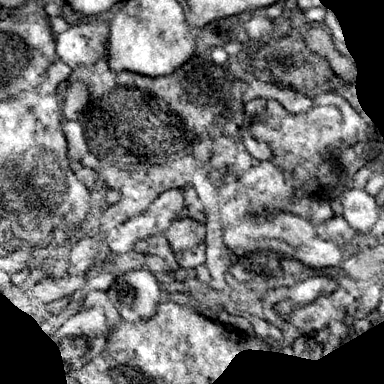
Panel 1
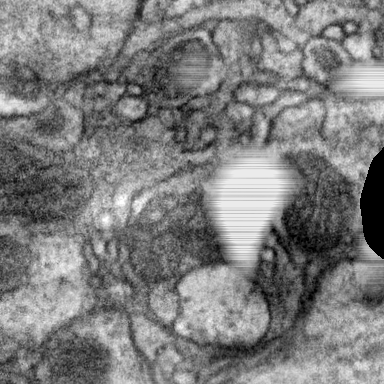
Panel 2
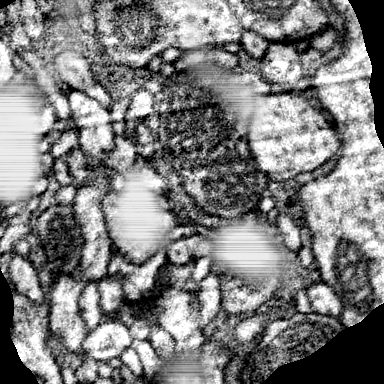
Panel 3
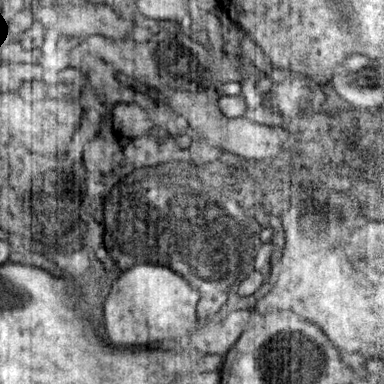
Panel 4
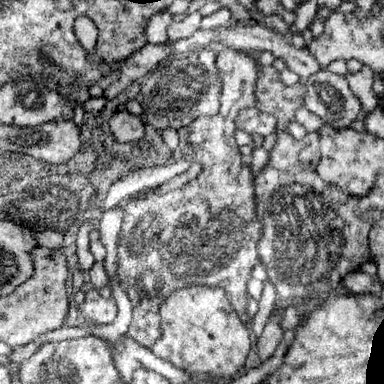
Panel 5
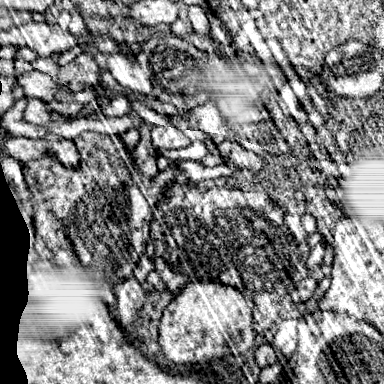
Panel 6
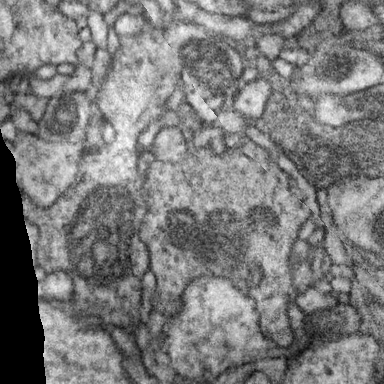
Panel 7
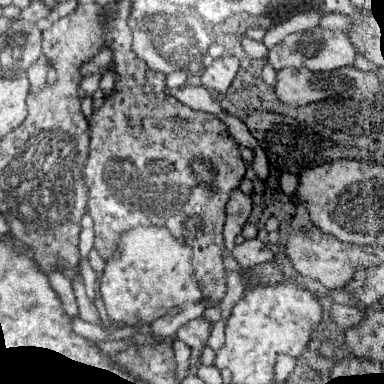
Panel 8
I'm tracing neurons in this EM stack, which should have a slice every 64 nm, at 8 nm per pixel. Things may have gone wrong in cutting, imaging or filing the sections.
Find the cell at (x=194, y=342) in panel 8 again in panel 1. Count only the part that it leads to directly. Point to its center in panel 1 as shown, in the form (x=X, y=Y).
(x=84, y=45)

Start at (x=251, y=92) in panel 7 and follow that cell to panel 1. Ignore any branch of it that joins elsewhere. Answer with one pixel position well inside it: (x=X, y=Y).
(x=184, y=234)

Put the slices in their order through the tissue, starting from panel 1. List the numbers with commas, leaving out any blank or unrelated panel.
1, 3, 4, 6, 2, 5, 8, 7

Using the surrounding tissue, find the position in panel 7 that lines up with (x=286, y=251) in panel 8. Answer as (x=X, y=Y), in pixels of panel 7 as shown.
(x=349, y=298)

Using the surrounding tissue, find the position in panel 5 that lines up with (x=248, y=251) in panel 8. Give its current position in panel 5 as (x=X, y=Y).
(x=100, y=307)

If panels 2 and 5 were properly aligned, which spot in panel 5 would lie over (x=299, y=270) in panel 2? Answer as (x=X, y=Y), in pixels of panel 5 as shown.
(x=283, y=301)

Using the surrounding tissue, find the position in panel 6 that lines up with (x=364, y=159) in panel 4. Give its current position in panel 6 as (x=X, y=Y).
(x=368, y=144)

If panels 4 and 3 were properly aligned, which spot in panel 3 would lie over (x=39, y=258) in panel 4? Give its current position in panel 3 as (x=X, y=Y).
(x=302, y=253)

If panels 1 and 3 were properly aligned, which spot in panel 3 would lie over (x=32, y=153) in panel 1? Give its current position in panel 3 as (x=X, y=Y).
(x=173, y=15)

